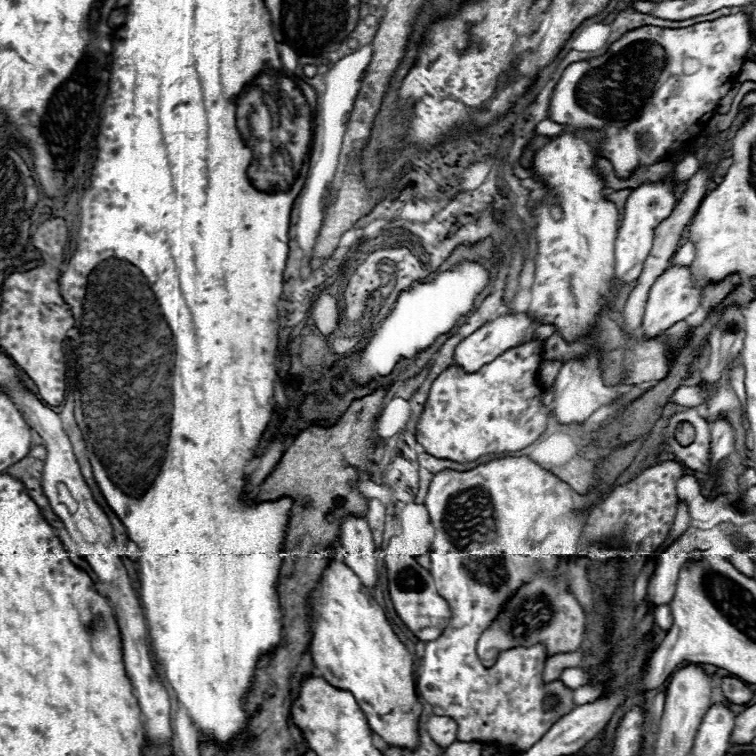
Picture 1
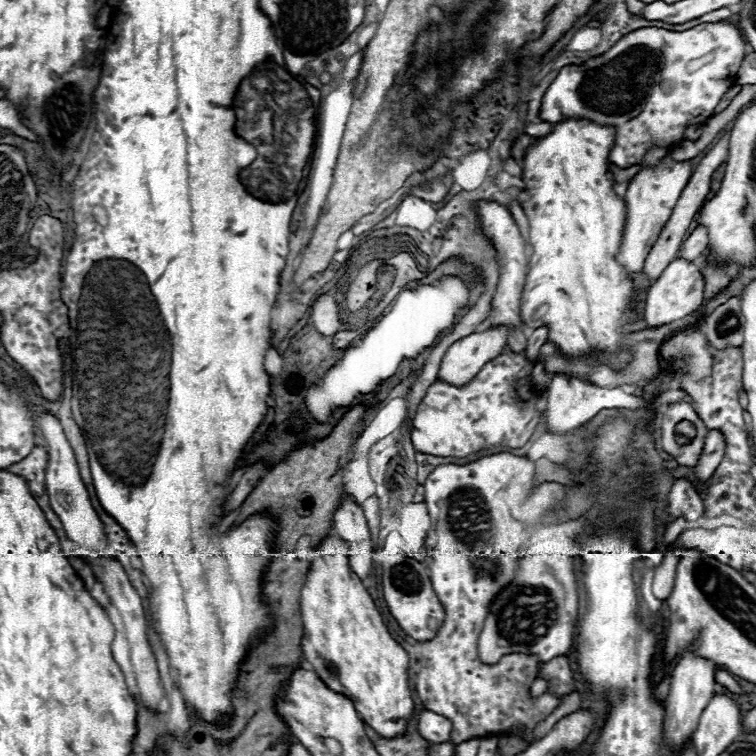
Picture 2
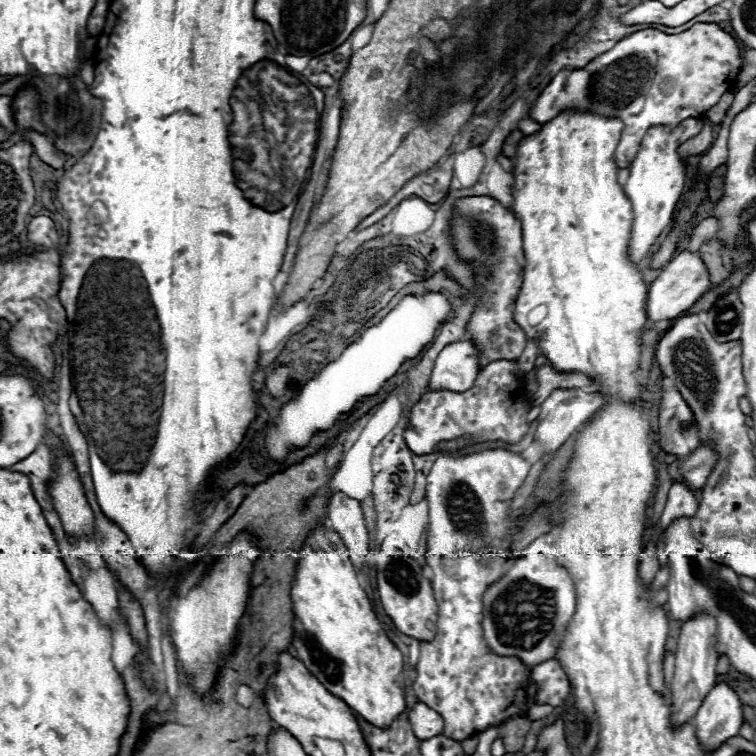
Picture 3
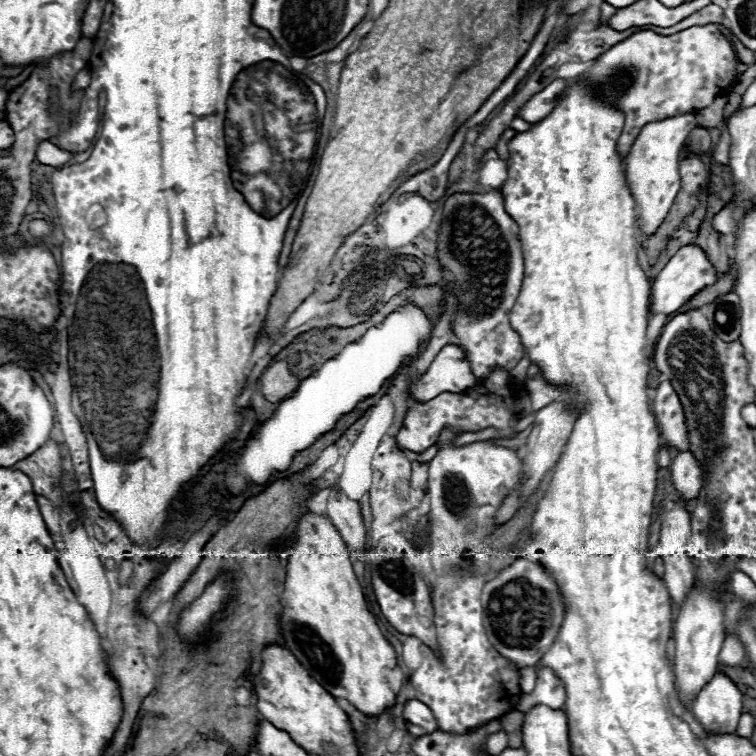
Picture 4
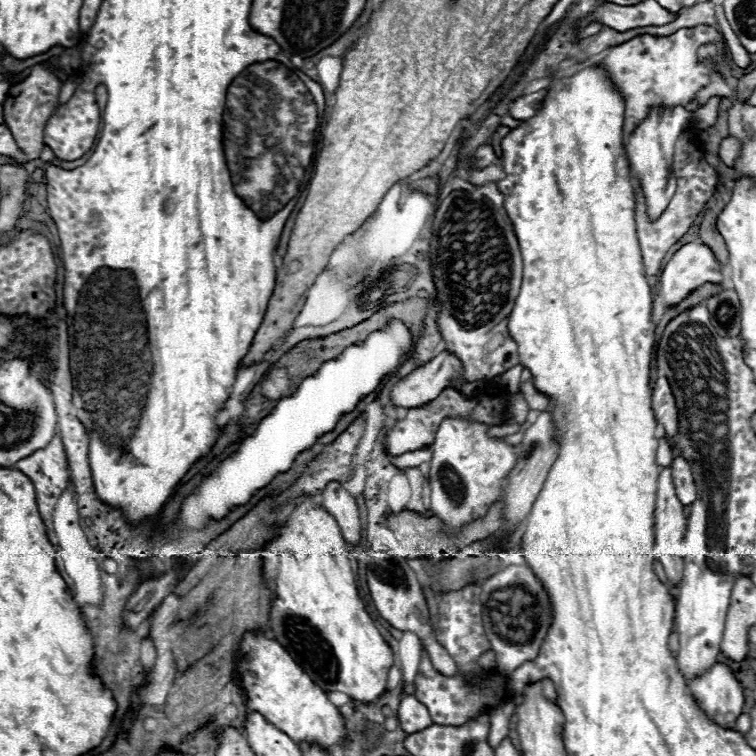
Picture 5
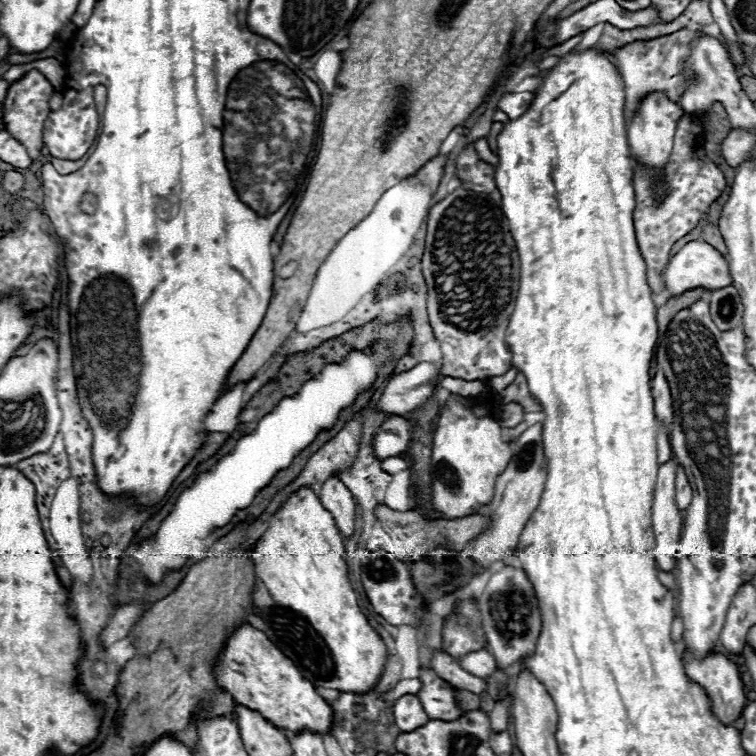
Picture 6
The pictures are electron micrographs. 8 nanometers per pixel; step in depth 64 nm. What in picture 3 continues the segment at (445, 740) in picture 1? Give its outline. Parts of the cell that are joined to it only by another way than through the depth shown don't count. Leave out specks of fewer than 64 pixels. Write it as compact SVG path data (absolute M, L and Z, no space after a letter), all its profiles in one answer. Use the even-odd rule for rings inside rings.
M422 702L414 704L414 708L410 710L408 716L410 716L410 724L412 724L416 738L420 738L420 740L432 738L432 736L444 732L444 720L440 718L440 714L436 714L432 708L424 706Z

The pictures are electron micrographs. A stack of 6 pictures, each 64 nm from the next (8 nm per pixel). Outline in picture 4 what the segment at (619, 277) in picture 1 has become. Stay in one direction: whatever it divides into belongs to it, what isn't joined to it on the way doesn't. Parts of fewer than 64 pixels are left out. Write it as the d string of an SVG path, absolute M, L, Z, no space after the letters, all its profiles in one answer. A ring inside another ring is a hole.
M678 114L674 118L650 122L642 128L640 136L630 148L630 154L626 156L626 180L630 186L632 198L636 200L636 212L638 212L636 224L638 224L640 236L652 236L658 230L658 226L666 220L676 200L676 194L680 192L678 152L694 128L698 128L694 114Z

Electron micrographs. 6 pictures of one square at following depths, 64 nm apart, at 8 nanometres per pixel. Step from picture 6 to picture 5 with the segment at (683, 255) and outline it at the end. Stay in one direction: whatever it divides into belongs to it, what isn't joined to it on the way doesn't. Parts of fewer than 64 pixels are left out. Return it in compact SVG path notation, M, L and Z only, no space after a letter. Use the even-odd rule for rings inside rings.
M702 242L684 244L664 266L658 278L658 294L666 308L680 304L690 292L704 284L720 284L722 268L712 250Z

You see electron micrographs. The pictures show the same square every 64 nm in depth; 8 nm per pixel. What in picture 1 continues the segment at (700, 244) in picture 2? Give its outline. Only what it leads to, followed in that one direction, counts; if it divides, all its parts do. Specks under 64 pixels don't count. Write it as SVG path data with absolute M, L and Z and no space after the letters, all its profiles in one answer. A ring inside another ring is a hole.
M686 242L684 246L678 248L678 252L674 254L674 258L672 258L670 264L672 266L688 266L692 260L694 260L694 248L692 248L690 242Z

